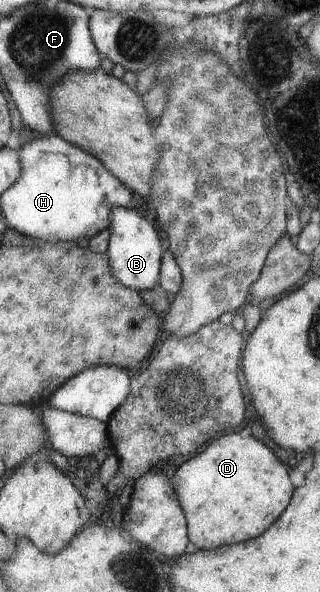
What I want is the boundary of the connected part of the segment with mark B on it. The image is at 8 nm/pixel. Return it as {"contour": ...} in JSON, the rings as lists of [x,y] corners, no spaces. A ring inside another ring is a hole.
{"contour":[[[130,207],[111,208],[111,238],[107,253],[110,256],[111,272],[128,288],[151,289],[159,282],[161,271],[160,262],[163,262],[162,244],[158,238],[156,228],[136,210]]]}

